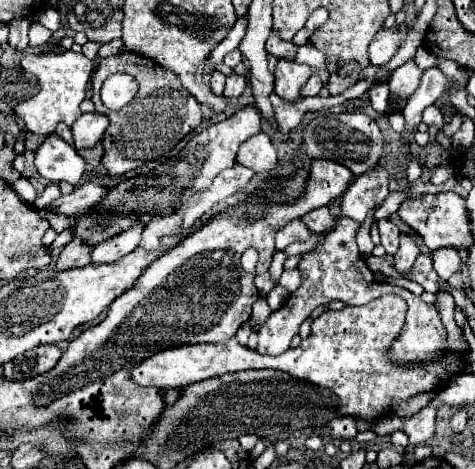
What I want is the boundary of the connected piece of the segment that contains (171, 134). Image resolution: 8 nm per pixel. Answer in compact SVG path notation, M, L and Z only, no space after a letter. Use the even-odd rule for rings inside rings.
M121 52L119 56L101 60L93 76L93 98L91 100L95 102L95 108L111 120L103 136L103 146L105 146L103 166L109 170L111 176L131 172L149 160L165 156L167 152L175 148L177 142L181 142L191 130L195 130L203 118L201 104L195 98L191 98L191 94L187 94L183 86L179 86L179 78L175 78L171 70L163 70L159 64L139 54L133 54L133 52ZM117 72L135 76L139 88L137 88L135 98L129 104L125 104L121 110L109 110L107 106L103 106L99 90L103 82L107 80L107 76L117 74Z

